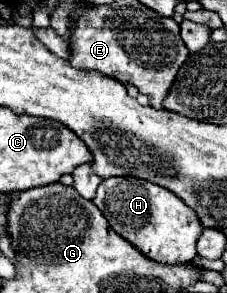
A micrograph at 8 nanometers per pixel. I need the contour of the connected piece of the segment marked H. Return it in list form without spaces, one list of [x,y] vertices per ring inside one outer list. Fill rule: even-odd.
[[[106,178],[96,190],[94,204],[100,208],[110,228],[128,240],[136,250],[160,264],[182,264],[196,256],[196,240],[204,228],[192,208],[158,184],[136,178]]]

